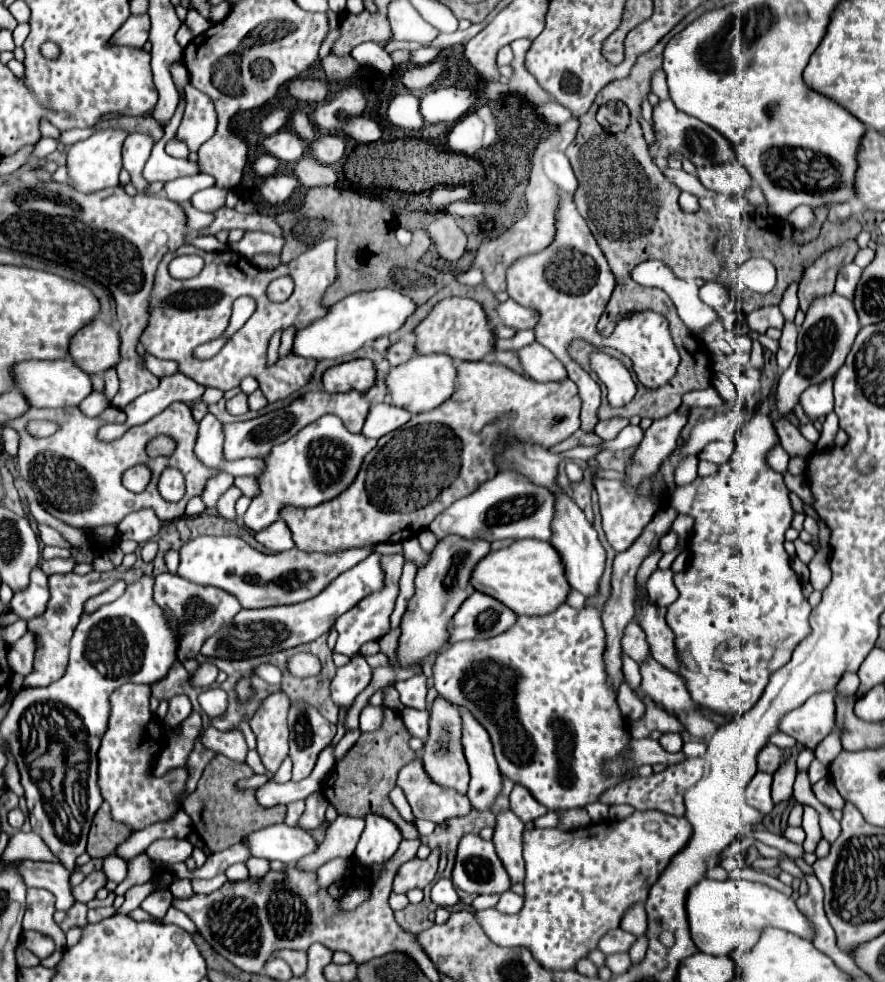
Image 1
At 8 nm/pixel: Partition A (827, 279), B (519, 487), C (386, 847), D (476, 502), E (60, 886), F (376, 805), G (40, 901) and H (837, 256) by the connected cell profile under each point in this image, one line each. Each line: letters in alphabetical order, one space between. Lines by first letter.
A H
B D
C
E
F
G

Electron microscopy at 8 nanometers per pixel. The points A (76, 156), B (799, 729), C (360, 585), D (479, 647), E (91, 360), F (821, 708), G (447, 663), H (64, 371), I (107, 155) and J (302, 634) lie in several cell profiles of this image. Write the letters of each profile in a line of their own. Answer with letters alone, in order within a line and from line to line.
A I
B F
C J
D G
E
H

